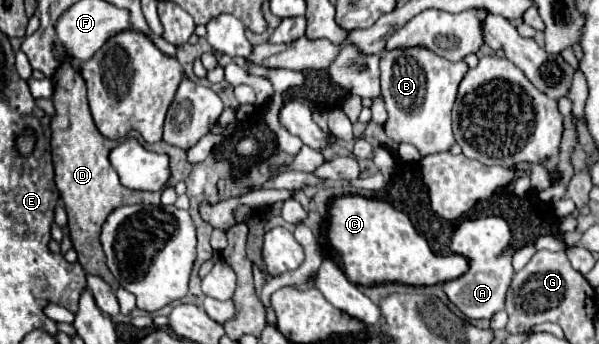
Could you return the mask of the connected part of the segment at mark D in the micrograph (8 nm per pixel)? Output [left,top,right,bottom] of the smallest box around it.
[52,57,160,291]

